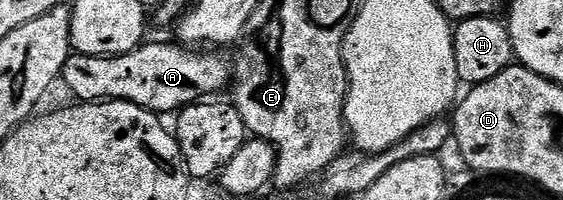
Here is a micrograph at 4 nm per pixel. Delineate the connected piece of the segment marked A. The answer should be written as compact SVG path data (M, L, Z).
M148 41L146 44L139 46L135 50L130 50L127 54L117 54L113 58L98 58L97 56L89 56L88 54L76 54L72 53L70 58L64 64L63 73L61 75L61 79L72 89L74 92L76 99L80 103L84 102L97 102L100 100L118 100L120 102L132 102L133 104L137 104L141 108L145 108L146 110L151 111L153 114L158 114L160 116L168 116L167 114L174 115L176 112L183 109L185 106L192 105L204 96L215 96L218 90L223 90L232 85L233 82L233 70L231 74L231 66L229 63L226 62L225 59L222 58L222 53L219 52L207 52L211 54L199 54L203 52L196 52L194 49L188 48L186 45L183 44L174 44L175 46L170 46L167 42L151 42Z

